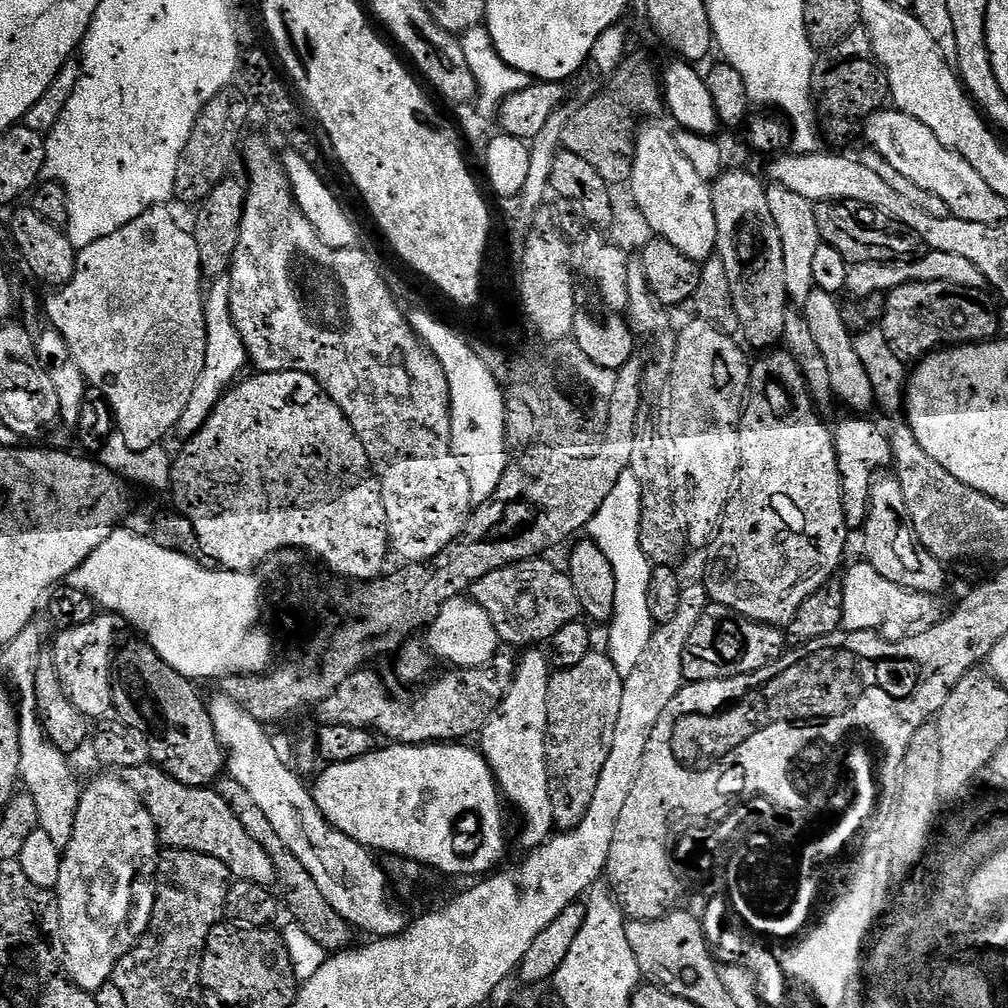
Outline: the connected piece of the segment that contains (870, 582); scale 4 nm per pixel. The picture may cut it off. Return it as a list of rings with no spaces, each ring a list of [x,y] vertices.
[[[859,562],[842,576],[842,628],[845,632],[876,632],[885,640],[901,640],[930,630],[942,619],[940,604],[935,595],[911,592],[900,584],[882,578],[874,566]]]

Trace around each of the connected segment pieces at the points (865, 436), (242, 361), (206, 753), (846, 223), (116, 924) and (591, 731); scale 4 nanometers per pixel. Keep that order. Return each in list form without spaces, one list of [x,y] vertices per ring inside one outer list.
[[[848,414],[848,417],[834,428],[836,461],[840,471],[840,489],[844,499],[844,515],[848,517],[848,526],[852,530],[859,529],[864,517],[868,514],[868,490],[874,474],[893,467],[892,447],[888,441],[889,433],[883,432],[874,421],[868,419],[872,418],[864,414]]]
[[[209,295],[204,302],[204,313],[207,316],[206,366],[202,368],[202,378],[198,378],[198,386],[194,386],[194,394],[182,410],[182,418],[178,418],[175,431],[181,432],[184,438],[190,438],[210,418],[214,406],[221,396],[237,383],[240,371],[249,367],[248,351],[238,334],[236,325],[232,323],[232,305],[229,297]]]
[[[137,642],[137,644],[130,645],[129,648],[121,647],[114,657],[114,667],[112,670],[112,706],[115,719],[121,720],[122,723],[134,730],[138,730],[138,734],[142,734],[148,739],[148,755],[151,763],[163,770],[170,778],[174,778],[174,782],[182,782],[182,786],[190,786],[191,788],[206,788],[215,785],[216,781],[220,779],[226,768],[226,757],[224,747],[218,742],[218,734],[214,734],[214,722],[210,722],[210,714],[208,713],[208,705],[205,697],[200,697],[200,692],[196,688],[199,687],[193,681],[187,680],[182,674],[178,674],[178,670],[170,670],[170,666],[166,666],[166,662],[162,662],[162,658],[158,658],[158,654],[149,644]]]
[[[822,200],[815,205],[818,230],[823,243],[834,246],[849,265],[897,258],[915,258],[925,251],[922,238],[910,226],[892,220],[885,212],[856,200]]]
[[[104,774],[101,780],[80,793],[74,834],[62,849],[64,861],[58,874],[54,895],[60,907],[60,929],[64,935],[64,966],[78,987],[95,994],[112,979],[118,961],[144,937],[156,901],[156,865],[162,848],[154,818],[150,818],[144,801],[123,778]]]
[[[593,650],[578,666],[562,668],[551,673],[548,682],[548,777],[550,778],[550,806],[554,806],[554,822],[561,832],[568,832],[590,810],[594,786],[606,766],[606,754],[614,742],[614,726],[618,726],[618,710],[622,710],[624,677],[618,674],[612,659],[603,651]]]

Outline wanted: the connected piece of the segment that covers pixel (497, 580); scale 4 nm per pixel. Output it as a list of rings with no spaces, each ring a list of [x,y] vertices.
[[[548,558],[523,560],[510,566],[502,566],[486,578],[478,578],[470,589],[470,599],[494,622],[501,641],[508,646],[540,646],[548,641],[562,626],[580,620],[582,613],[578,594],[567,571],[555,568]]]

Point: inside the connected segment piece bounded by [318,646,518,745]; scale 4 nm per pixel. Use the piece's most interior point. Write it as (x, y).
(457, 705)

